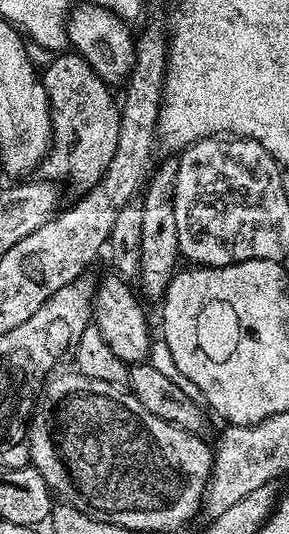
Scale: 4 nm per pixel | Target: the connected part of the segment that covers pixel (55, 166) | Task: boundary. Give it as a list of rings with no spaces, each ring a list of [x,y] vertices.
[[[59,54],[41,72],[41,79],[51,107],[51,146],[43,159],[41,172],[48,181],[68,180],[78,190],[95,187],[105,174],[113,154],[117,154],[117,134],[119,133],[119,104],[111,97],[112,89],[95,73],[78,54]]]

